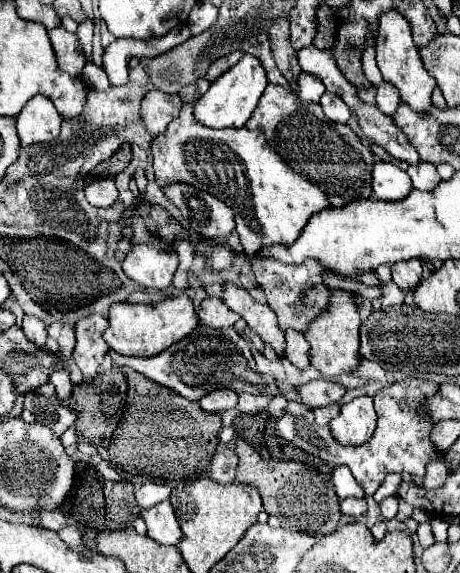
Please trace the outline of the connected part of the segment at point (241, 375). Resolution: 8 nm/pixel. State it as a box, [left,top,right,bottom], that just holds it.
[109,323,279,401]

